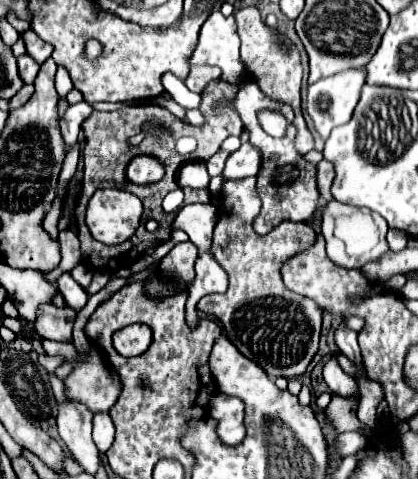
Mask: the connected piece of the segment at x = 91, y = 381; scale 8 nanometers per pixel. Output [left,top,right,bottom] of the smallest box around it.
[43,340,119,412]

